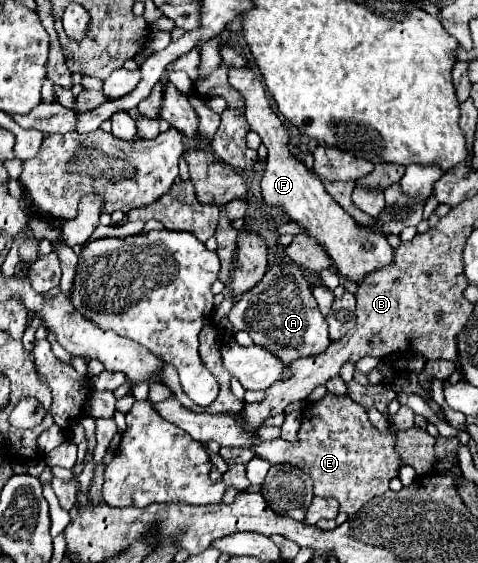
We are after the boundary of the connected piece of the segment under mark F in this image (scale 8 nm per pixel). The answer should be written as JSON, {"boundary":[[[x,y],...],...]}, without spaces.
{"boundary":[[[233,69],[233,73],[229,73],[229,83],[245,99],[245,117],[251,129],[259,133],[263,145],[269,151],[267,169],[261,181],[261,195],[265,205],[283,207],[283,211],[289,215],[291,221],[303,225],[307,229],[307,235],[315,237],[321,243],[321,247],[325,247],[325,251],[333,257],[337,271],[343,273],[345,279],[361,281],[363,275],[367,275],[369,271],[387,267],[393,261],[393,249],[387,243],[387,239],[365,227],[359,227],[357,221],[345,209],[341,209],[339,203],[325,191],[317,175],[309,171],[303,163],[299,163],[297,157],[291,155],[289,133],[283,127],[277,113],[271,109],[265,87],[257,79],[257,75],[251,69]]]}

